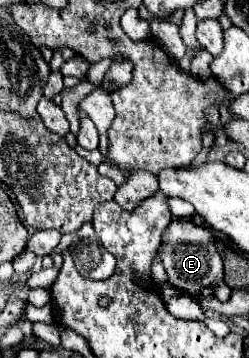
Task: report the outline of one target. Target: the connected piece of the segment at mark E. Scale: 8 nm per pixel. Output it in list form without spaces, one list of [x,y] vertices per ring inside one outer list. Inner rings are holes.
[[[172,220],[172,224],[166,228],[162,234],[162,244],[158,248],[158,256],[166,268],[168,282],[188,294],[200,296],[204,288],[212,288],[212,294],[220,302],[228,302],[232,290],[224,282],[224,268],[222,268],[222,258],[216,250],[214,236],[210,230],[196,226],[190,220]]]

